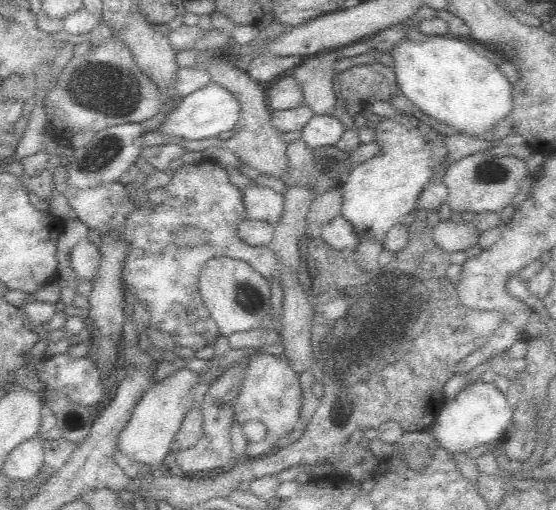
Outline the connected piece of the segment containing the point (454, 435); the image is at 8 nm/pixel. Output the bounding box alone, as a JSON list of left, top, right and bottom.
[432,382,514,456]

